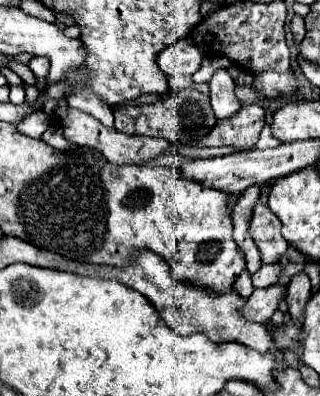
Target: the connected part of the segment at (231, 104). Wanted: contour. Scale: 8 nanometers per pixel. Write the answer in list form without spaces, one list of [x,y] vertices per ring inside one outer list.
[[[216,70],[212,80],[208,82],[210,86],[210,100],[212,100],[212,110],[216,114],[218,120],[226,120],[230,116],[234,116],[242,104],[234,94],[234,80],[228,74],[228,70]]]

